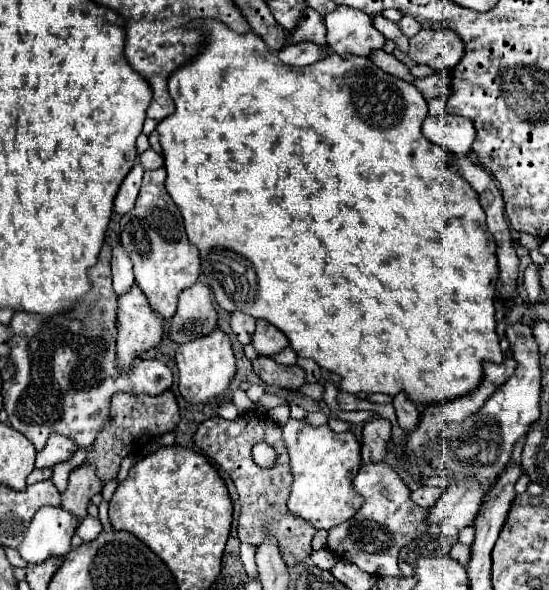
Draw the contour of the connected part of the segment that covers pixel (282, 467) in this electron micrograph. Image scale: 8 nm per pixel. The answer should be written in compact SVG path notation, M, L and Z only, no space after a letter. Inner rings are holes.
M256 412L238 416L236 420L224 420L224 418L210 418L202 422L194 434L196 446L200 446L212 460L216 460L234 480L238 496L240 496L240 518L238 518L238 538L240 542L248 542L258 546L264 538L264 530L270 530L278 544L282 558L288 566L294 566L298 562L304 562L310 552L310 540L316 534L308 522L302 518L296 518L288 508L286 500L290 494L292 474L288 470L288 452L284 450L284 442L280 438L280 426L276 426L268 416L260 416ZM258 442L266 442L276 450L276 464L270 468L262 468L252 460L252 446Z

